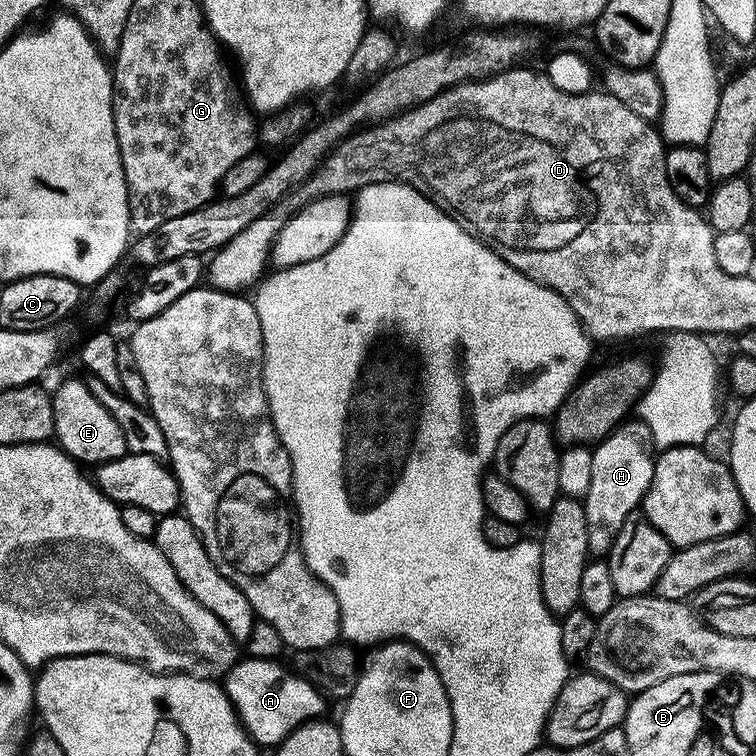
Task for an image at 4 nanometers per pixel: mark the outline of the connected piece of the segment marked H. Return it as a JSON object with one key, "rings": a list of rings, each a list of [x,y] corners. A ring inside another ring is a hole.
{"rings":[[[635,423],[613,432],[592,453],[594,479],[590,494],[582,501],[582,519],[586,526],[590,526],[590,538],[612,538],[619,545],[629,527],[628,519],[641,511],[646,494],[654,482],[656,460],[648,453],[650,433],[643,423]]]}

